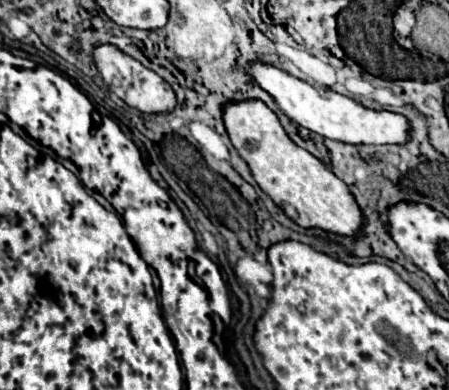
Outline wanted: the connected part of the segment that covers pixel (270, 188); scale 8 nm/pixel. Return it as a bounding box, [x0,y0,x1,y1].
[222,99,364,235]

